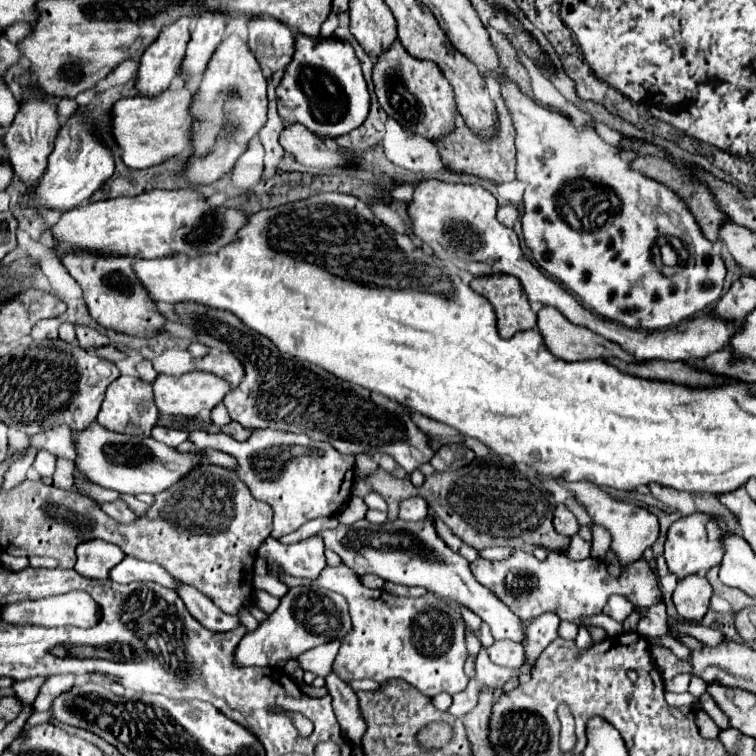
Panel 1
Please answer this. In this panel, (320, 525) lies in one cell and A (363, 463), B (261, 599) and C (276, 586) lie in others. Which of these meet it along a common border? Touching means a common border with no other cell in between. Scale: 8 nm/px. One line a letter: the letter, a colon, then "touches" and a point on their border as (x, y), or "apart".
A: apart
B: apart
C: apart

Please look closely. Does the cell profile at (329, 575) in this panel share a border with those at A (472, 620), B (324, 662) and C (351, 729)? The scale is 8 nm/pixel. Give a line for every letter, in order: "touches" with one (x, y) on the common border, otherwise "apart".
A: touches (460, 614)
B: touches (336, 654)
C: touches (340, 677)

